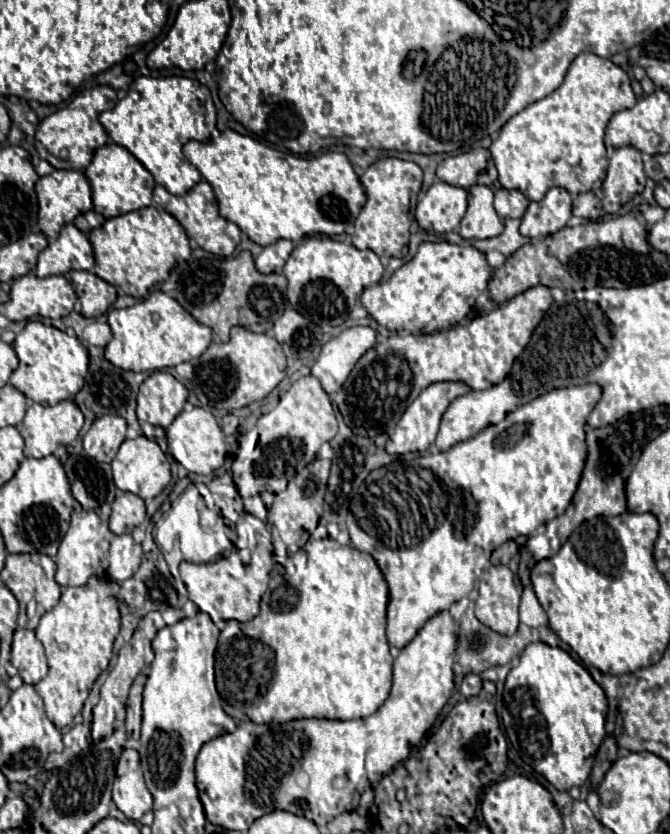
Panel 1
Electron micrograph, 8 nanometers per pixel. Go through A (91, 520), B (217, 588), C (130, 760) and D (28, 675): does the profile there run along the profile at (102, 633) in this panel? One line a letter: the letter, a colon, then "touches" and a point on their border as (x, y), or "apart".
A: touches (85, 582)
B: apart
C: apart
D: touches (45, 657)

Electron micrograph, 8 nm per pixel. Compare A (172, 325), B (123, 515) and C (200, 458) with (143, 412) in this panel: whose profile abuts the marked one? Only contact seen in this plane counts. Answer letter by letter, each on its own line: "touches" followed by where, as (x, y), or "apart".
A: touches (157, 370)
B: apart
C: touches (175, 417)

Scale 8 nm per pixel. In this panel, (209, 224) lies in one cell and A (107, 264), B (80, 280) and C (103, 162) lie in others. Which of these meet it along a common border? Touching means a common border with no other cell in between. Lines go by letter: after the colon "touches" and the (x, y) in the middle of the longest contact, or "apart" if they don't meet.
A: touches (175, 219)
B: apart
C: touches (152, 193)

